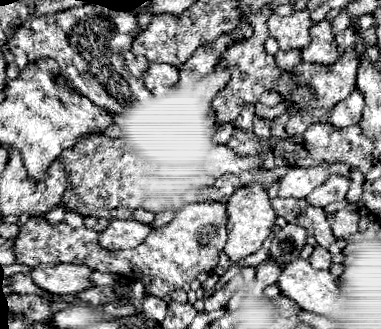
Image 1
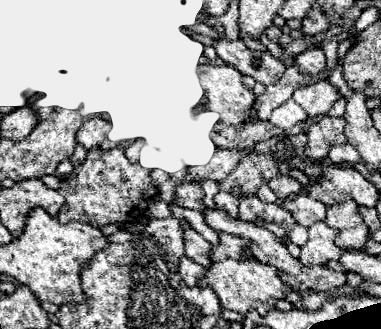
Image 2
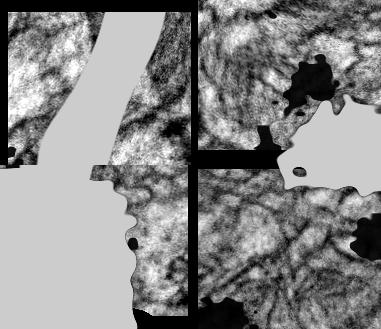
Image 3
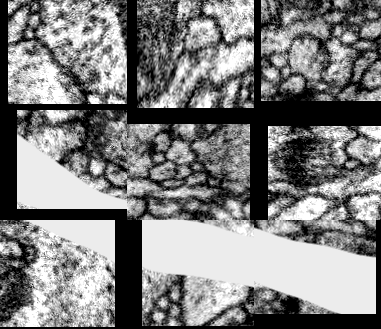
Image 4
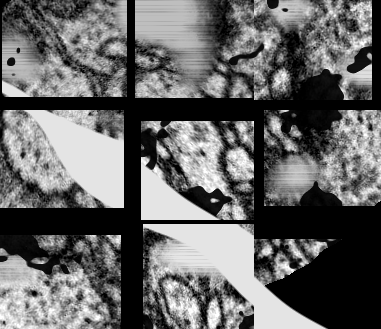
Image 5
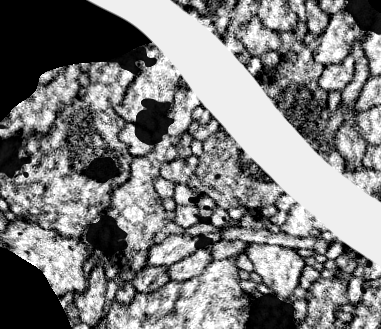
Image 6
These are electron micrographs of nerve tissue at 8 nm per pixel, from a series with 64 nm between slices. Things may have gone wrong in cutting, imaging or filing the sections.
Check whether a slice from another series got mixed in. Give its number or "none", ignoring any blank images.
5

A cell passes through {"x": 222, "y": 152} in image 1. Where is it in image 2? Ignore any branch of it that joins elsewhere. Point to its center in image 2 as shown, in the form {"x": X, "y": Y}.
{"x": 217, "y": 165}

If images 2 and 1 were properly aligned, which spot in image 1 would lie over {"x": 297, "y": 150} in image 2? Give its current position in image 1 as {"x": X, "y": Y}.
{"x": 292, "y": 145}

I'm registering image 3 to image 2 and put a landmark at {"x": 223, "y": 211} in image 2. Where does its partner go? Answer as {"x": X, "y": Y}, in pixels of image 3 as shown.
{"x": 247, "y": 82}

